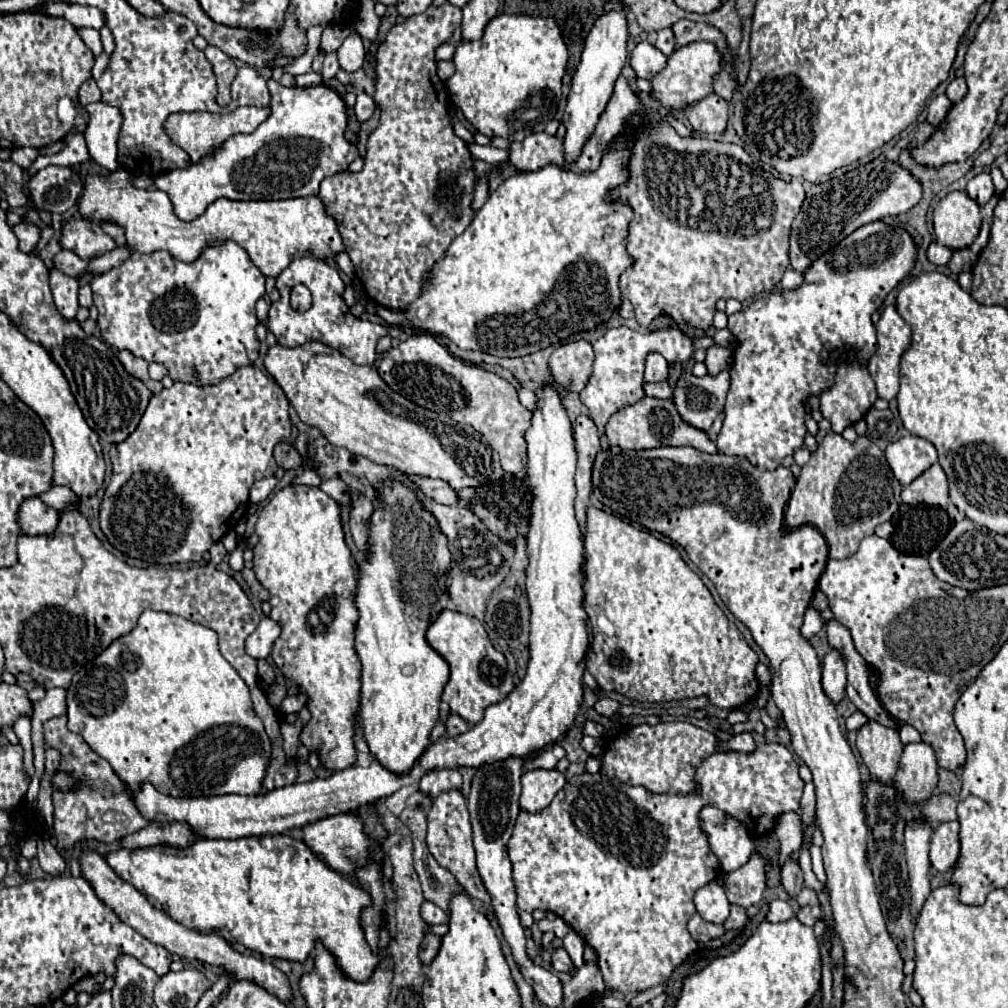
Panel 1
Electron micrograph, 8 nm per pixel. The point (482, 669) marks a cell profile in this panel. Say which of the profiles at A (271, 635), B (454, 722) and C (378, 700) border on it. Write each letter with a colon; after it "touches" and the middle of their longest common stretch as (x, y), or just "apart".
A: apart
B: touches (461, 718)
C: touches (438, 654)

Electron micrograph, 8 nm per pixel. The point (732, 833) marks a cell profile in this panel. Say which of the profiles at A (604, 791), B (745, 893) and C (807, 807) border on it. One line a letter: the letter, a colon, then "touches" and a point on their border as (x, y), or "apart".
A: touches (707, 834)
B: touches (741, 866)
C: apart

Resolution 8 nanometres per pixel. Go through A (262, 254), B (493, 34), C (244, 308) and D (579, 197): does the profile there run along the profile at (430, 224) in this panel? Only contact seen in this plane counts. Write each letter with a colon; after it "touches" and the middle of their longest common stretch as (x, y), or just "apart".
A: touches (335, 220)
B: touches (448, 93)
C: apart
D: touches (435, 261)

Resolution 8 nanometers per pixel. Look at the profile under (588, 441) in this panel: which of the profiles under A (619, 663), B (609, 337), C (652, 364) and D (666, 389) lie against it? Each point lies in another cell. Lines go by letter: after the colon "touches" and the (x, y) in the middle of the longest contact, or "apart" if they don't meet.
A: touches (585, 519)
B: touches (594, 423)
C: apart
D: apart

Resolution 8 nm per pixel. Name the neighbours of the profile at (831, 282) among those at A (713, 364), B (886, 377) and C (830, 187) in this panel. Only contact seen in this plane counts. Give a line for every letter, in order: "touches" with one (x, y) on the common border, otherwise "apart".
A: touches (731, 360)
B: touches (876, 344)
C: touches (842, 240)

